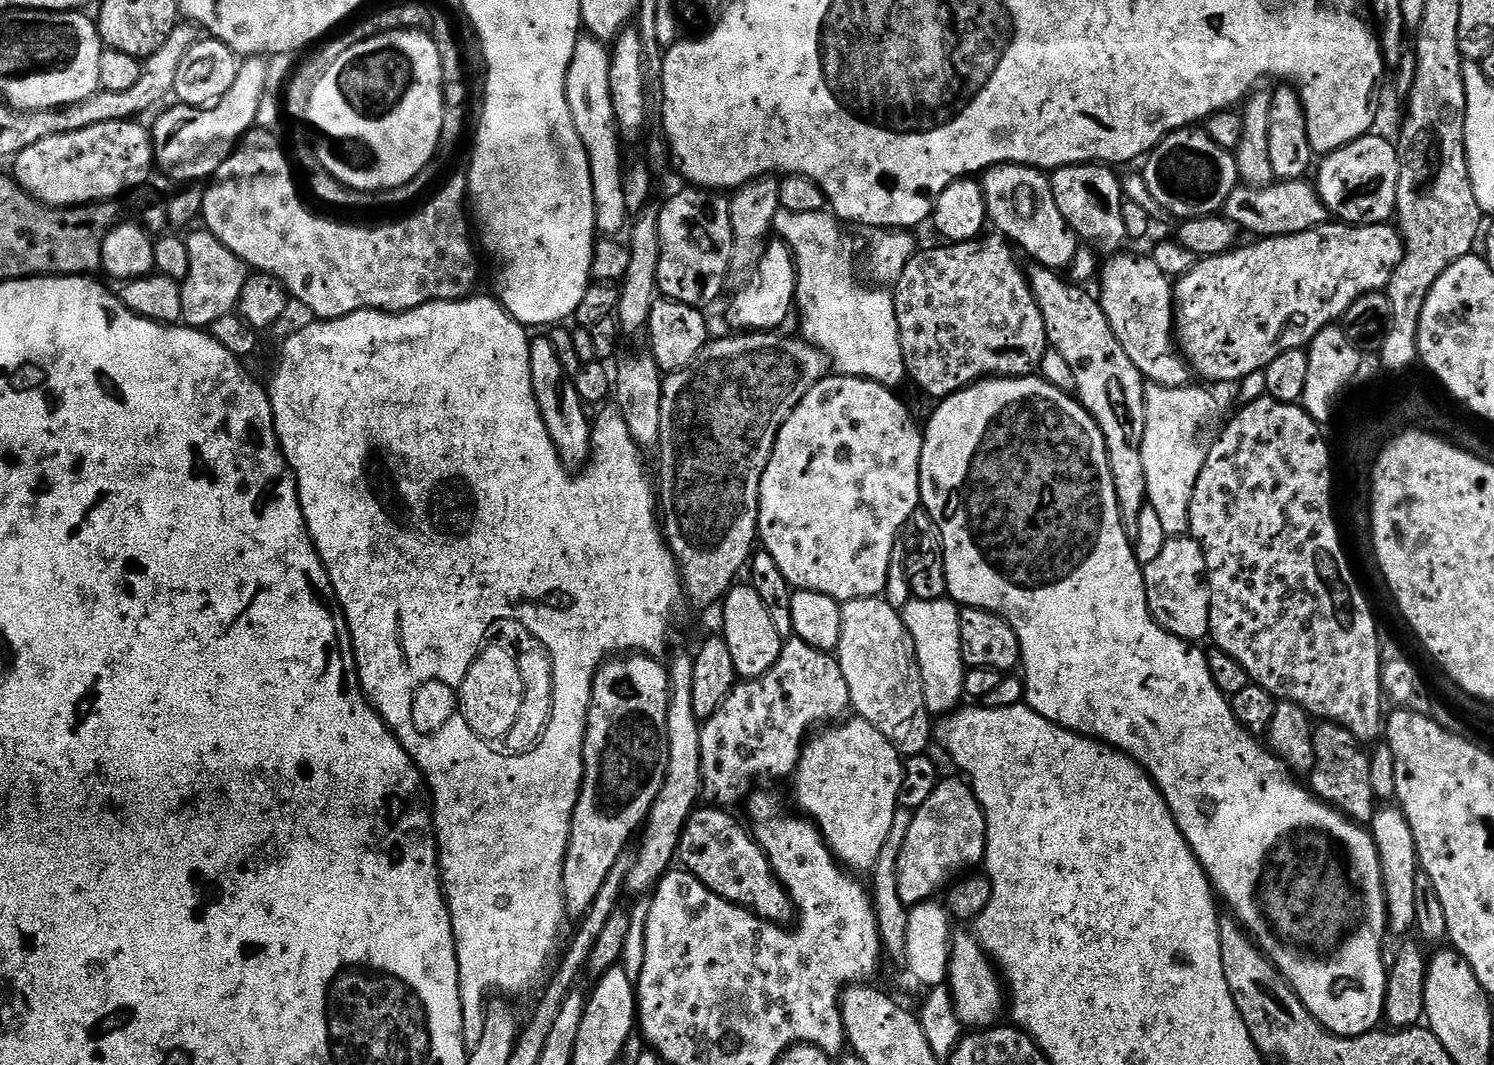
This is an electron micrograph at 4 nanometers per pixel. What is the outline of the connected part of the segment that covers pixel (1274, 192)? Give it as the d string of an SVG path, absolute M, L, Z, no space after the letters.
M1304 178L1273 182L1266 188L1238 186L1224 203L1222 212L1230 223L1244 232L1253 232L1256 238L1298 234L1330 220L1326 206L1316 192L1315 183Z

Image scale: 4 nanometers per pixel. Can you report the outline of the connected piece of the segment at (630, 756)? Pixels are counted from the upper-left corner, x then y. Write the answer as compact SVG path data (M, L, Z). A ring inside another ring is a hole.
M628 654L623 658L609 659L600 665L600 670L592 683L592 701L588 707L588 725L584 735L584 781L580 787L580 797L574 806L568 853L564 859L564 902L569 917L583 918L591 912L594 898L598 898L598 890L602 890L606 882L606 874L610 874L614 862L618 862L620 855L629 847L628 839L641 831L644 821L648 819L648 811L654 806L664 785L668 765L668 669L663 663L660 665L658 661L651 660L652 658L648 654Z

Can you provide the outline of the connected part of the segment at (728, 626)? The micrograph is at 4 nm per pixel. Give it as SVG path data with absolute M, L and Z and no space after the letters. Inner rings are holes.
M740 582L730 589L722 601L724 608L724 629L722 635L726 646L730 646L730 655L734 657L734 670L737 677L753 680L778 662L780 652L784 648L778 630L774 630L774 622L770 619L770 610L758 598L758 590L754 590L751 583Z

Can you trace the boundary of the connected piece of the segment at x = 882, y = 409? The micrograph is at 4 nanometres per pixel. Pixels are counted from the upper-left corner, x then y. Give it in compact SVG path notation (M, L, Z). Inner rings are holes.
M829 374L786 418L766 474L762 474L758 540L778 562L793 589L826 594L838 602L880 596L892 572L896 539L921 507L920 463L924 434L891 388L857 376Z

